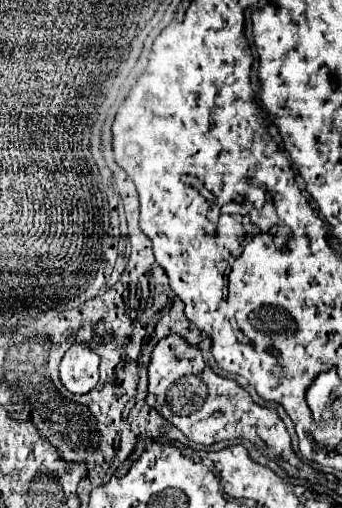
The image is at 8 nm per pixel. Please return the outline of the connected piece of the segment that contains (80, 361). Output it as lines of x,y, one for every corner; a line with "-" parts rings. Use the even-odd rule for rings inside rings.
73,344
59,364
61,384
73,394
87,394
99,382
99,356
89,344

